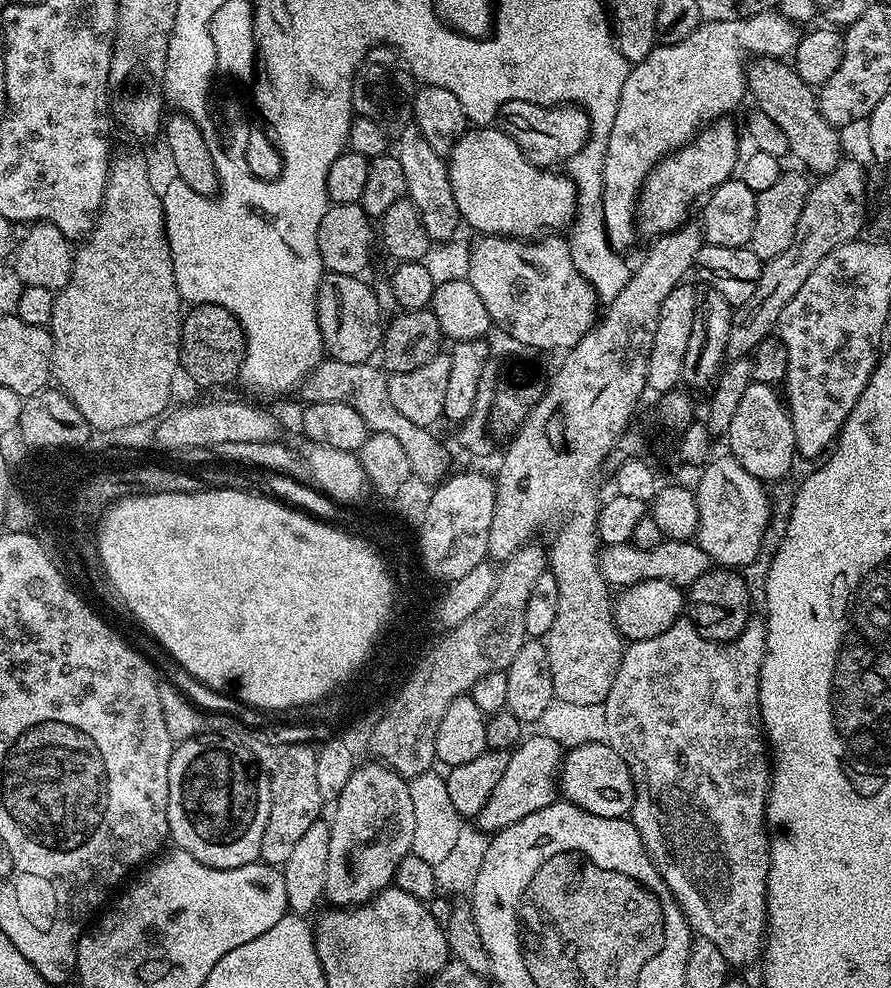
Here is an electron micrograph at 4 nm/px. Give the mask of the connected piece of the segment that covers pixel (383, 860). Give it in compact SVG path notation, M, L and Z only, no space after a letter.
M371 762L372 764L361 763L350 774L350 780L346 782L346 786L342 790L342 794L335 800L334 807L336 808L330 815L330 862L326 862L326 886L324 887L324 900L329 905L338 908L350 908L357 904L364 904L368 900L376 896L384 888L389 887L395 881L396 867L398 862L402 862L404 856L411 853L411 842L413 841L414 833L414 807L410 798L410 790L408 789L409 781L403 776L399 776L393 768L388 768L385 764L379 762Z

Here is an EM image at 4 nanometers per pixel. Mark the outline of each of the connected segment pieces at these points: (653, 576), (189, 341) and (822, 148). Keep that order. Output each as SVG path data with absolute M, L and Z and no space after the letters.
M664 539L661 544L654 546L654 550L638 550L638 546L634 546L630 542L627 544L605 544L600 550L602 578L616 590L623 590L634 586L638 582L650 582L651 580L661 580L662 582L687 586L693 584L698 578L702 578L702 574L706 574L709 567L708 555L701 550L699 544L692 540Z
M198 304L183 313L180 325L180 368L196 384L212 388L215 384L228 384L240 375L244 361L244 331L242 326L222 306Z
M774 56L753 59L746 68L747 95L756 99L755 107L759 111L778 122L778 127L786 133L789 153L793 157L796 155L809 173L823 174L834 170L842 159L841 133L834 125L828 124L826 118L822 118L820 101L813 85L807 84L791 63L784 63L788 62Z

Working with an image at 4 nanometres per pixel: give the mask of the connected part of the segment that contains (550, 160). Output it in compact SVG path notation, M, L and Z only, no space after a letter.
M525 100L506 102L506 106L498 110L494 124L510 138L514 138L518 150L526 154L531 164L549 170L567 165L568 160L574 158L574 154L578 154L582 146L586 146L588 137L592 135L584 109L575 106L535 104Z

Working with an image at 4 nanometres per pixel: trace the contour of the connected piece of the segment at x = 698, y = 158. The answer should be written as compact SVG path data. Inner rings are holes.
M728 118L712 121L711 124L701 128L696 137L683 144L677 152L671 152L664 160L657 162L654 170L650 170L640 188L640 198L636 206L636 227L641 237L664 236L675 228L681 228L689 219L688 211L695 206L696 200L698 204L708 193L722 186L722 182L733 179L742 159L742 151L740 152L740 140L736 137L736 128L730 121Z

